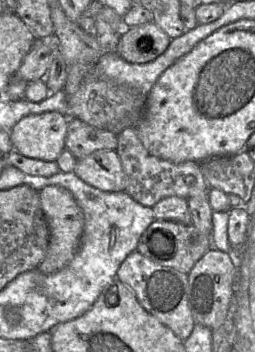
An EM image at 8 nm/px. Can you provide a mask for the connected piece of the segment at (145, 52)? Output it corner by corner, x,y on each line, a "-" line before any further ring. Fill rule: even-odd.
149,22
120,33
116,53
126,62
144,64
153,61
169,46
171,38
155,23

